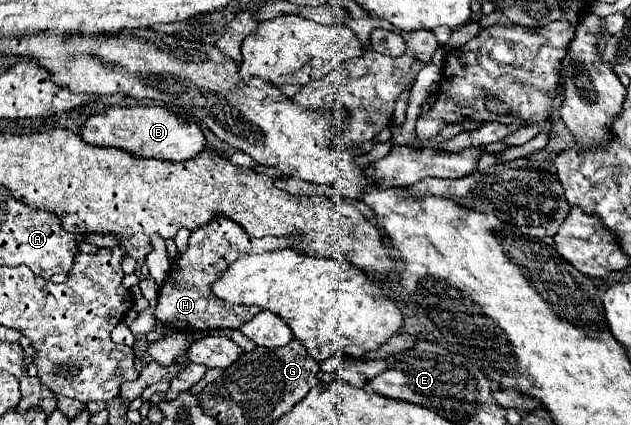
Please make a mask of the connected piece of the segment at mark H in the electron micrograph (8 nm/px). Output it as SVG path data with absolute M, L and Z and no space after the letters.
M216 216L210 222L202 224L200 228L192 230L188 238L188 248L186 252L178 254L174 258L172 270L162 284L158 292L158 304L154 316L160 322L170 322L174 330L210 330L210 328L232 328L238 330L242 324L250 322L260 308L258 306L242 306L242 304L232 304L226 300L220 300L212 292L212 282L216 282L228 266L238 260L240 256L246 254L262 254L262 252L274 252L280 248L294 248L298 246L302 236L264 236L264 238L252 238L240 224L226 216Z

